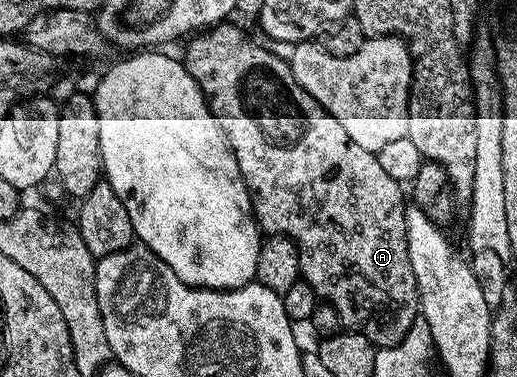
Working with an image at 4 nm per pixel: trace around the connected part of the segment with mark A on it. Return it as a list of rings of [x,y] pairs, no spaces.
[[[220,24],[204,29],[196,33],[191,43],[187,46],[187,55],[182,55],[181,61],[186,66],[189,76],[197,80],[197,84],[203,93],[203,99],[207,101],[207,107],[215,113],[215,121],[218,129],[223,129],[222,137],[228,147],[235,153],[235,159],[239,165],[241,176],[247,185],[247,191],[251,194],[251,208],[255,211],[255,218],[259,222],[260,231],[264,235],[283,234],[286,238],[292,238],[299,250],[299,272],[302,281],[309,285],[319,294],[324,303],[332,305],[339,313],[342,325],[348,331],[356,334],[364,334],[368,340],[376,346],[396,346],[409,332],[409,328],[420,317],[419,293],[413,276],[413,268],[407,262],[407,207],[403,202],[404,187],[385,168],[381,168],[378,157],[372,151],[361,148],[353,140],[349,140],[349,132],[341,128],[341,124],[329,113],[293,76],[290,61],[286,57],[278,58],[271,50],[262,50],[259,46],[247,42],[247,38],[235,26]]]

